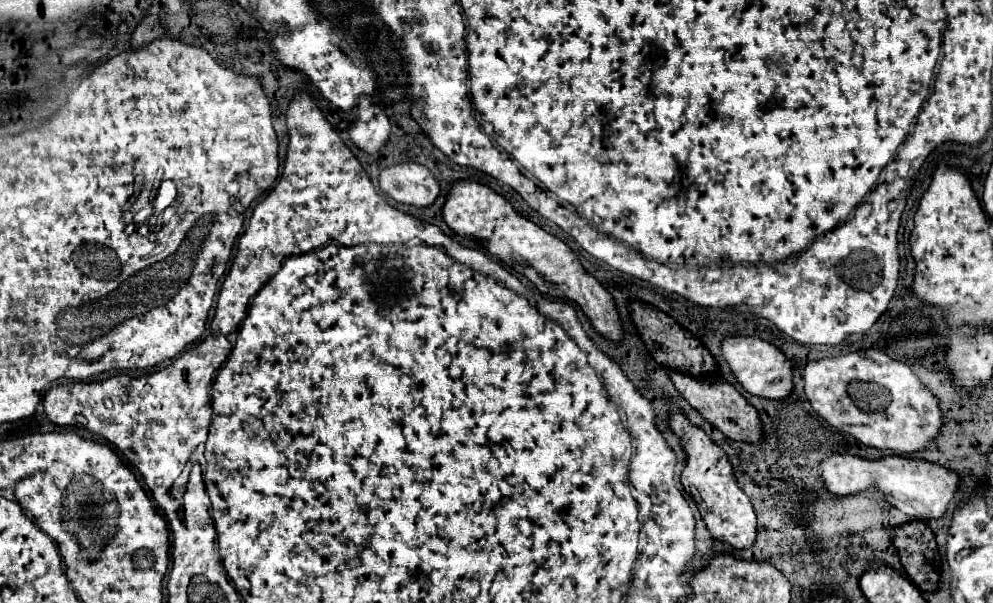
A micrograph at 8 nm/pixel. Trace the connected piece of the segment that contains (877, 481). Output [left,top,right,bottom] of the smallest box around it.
[821,456,959,520]

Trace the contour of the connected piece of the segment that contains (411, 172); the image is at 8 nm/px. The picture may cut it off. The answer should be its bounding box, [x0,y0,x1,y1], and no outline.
[379,162,441,208]

